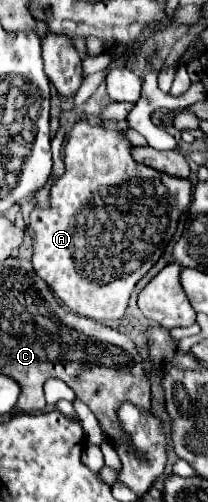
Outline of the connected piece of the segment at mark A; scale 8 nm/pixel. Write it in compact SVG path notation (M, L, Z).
M79 120L73 124L71 132L67 134L67 140L65 140L65 150L63 150L63 160L65 160L65 174L55 182L55 186L51 188L51 208L47 210L33 210L31 212L31 220L29 220L29 228L33 230L33 256L31 256L31 262L33 262L33 268L35 272L49 284L49 288L75 312L75 314L81 314L81 316L87 316L87 318L93 318L93 320L119 320L123 314L125 314L125 308L127 308L127 302L129 302L129 294L131 290L135 288L137 280L141 276L145 276L151 266L159 260L159 256L163 254L165 246L169 244L169 240L173 238L175 230L177 230L177 222L179 222L179 216L187 210L187 206L191 204L191 184L189 180L179 180L179 178L173 178L173 176L167 176L167 174L161 174L153 168L147 168L143 164L137 164L131 156L131 150L129 150L129 140L123 132L119 130L105 130L103 126L91 126L87 124L85 120Z

